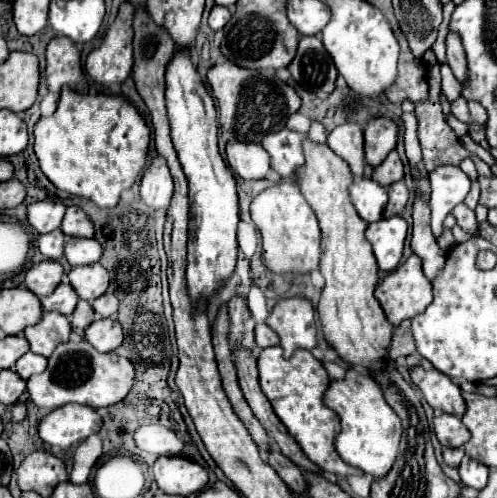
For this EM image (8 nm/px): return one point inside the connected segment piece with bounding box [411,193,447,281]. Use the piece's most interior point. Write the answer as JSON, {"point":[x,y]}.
{"point":[424,245]}

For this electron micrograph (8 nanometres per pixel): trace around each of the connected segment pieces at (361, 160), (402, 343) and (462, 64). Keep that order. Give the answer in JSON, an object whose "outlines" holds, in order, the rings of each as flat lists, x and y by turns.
{"outlines":[[[345,123,331,131,327,145,347,161,351,173,359,179,365,167,365,153,363,153,363,127,359,123]],[[403,321,399,327,393,331,391,347,389,347,389,357,395,361,399,357,407,357,415,353,415,339,411,333,411,321]],[[459,33,447,35,447,63,453,69,455,77,463,83,467,79,467,61,465,61,463,45,459,41]]]}

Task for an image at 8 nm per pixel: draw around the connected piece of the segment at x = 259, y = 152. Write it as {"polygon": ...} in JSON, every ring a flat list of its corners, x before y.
{"polygon":[[231,139,225,147,229,167,243,179,263,179,269,167,269,153,259,143]]}

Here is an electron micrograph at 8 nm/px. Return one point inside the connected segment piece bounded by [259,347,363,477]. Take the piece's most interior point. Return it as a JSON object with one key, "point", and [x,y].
{"point":[295,386]}

